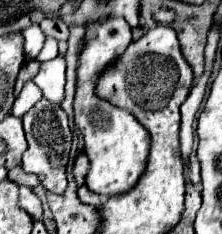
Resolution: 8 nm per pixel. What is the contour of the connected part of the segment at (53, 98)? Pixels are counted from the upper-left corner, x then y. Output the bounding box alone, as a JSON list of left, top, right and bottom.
[34,56,66,104]

